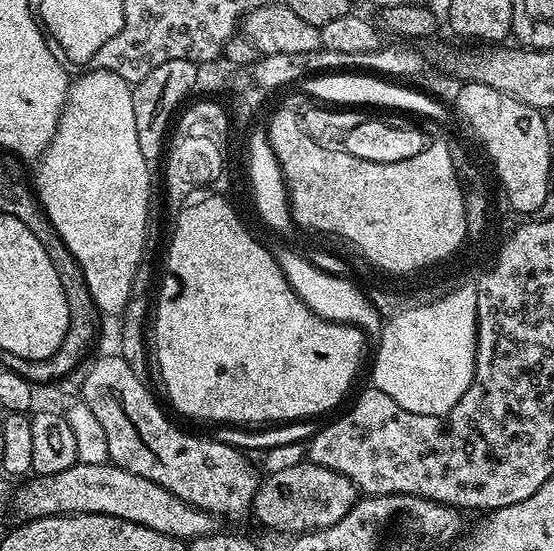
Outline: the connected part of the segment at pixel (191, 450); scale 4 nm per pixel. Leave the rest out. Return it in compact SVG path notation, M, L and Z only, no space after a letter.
M119 356L113 358L100 358L88 370L88 375L84 378L84 383L80 386L79 397L90 408L90 412L94 412L94 416L98 416L98 424L102 424L102 429L106 432L106 444L108 445L109 459L115 465L126 468L126 472L134 472L134 476L146 476L146 480L154 480L154 484L162 484L162 488L166 488L166 492L174 492L174 496L178 496L178 500L186 500L186 504L190 504L194 508L206 511L207 514L220 518L244 518L252 514L252 501L256 495L256 490L260 487L262 481L261 475L256 475L256 470L247 462L245 455L234 446L228 446L224 442L213 440L211 438L195 438L192 434L187 434L184 430L179 430L166 415L160 411L158 403L152 399L152 394L147 390L145 379L134 376L134 368L130 368L130 364L126 364L126 360Z

